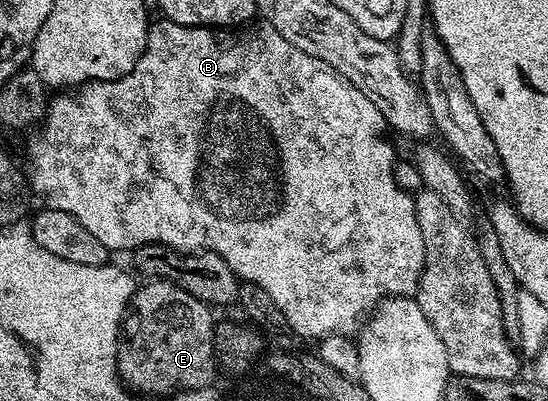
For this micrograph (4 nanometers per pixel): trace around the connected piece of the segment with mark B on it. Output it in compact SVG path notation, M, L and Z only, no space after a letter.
M159 21L149 25L146 48L129 74L113 82L90 82L75 92L57 93L60 95L49 101L44 121L28 142L28 158L32 161L30 186L44 197L43 205L74 216L110 252L131 252L137 246L155 244L181 252L222 256L241 282L258 284L270 295L274 304L282 308L287 329L300 338L355 335L366 316L384 299L415 295L424 267L422 228L418 228L415 197L396 186L396 150L388 139L390 127L382 112L330 64L302 52L302 48L294 48L269 22L261 21L260 26L252 24L247 28L213 28Z

